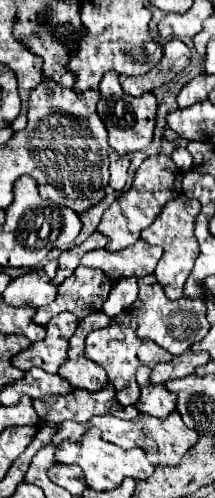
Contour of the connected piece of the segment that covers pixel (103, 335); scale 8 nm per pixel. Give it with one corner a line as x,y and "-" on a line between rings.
122,312
120,316
112,318
112,324
108,328
94,330
86,338
86,356
108,372
108,382
114,386
116,398
124,406
138,402
138,384
134,378
138,366
146,364
152,368
158,362
170,362
174,358
170,352
166,352
162,346
158,346
150,338
138,338
136,328
138,328
136,318
130,312

